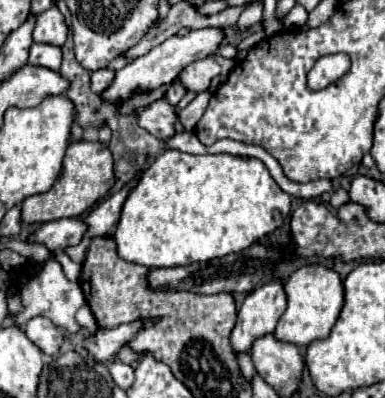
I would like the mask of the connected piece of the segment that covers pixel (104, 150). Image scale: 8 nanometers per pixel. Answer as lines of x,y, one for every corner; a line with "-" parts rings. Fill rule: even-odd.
72,141
64,155
64,167
56,183
50,191
42,195
32,195
22,203
22,221
24,223
48,223
62,217
78,217
92,209
110,187
114,185
114,171
112,171
112,153
106,145
98,141

